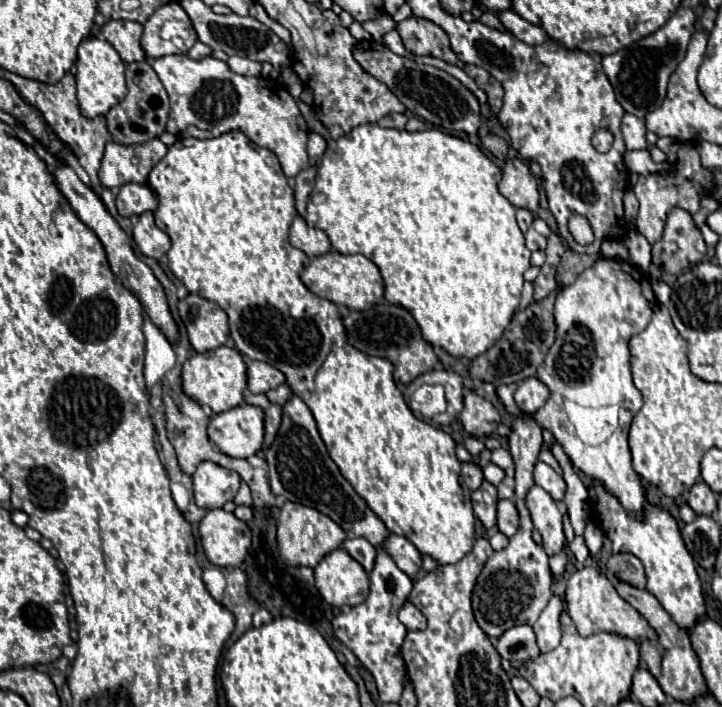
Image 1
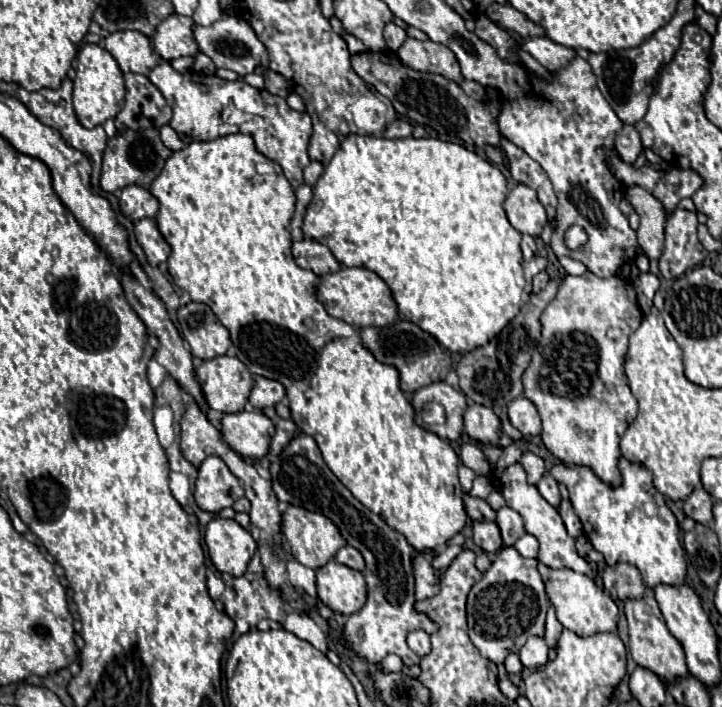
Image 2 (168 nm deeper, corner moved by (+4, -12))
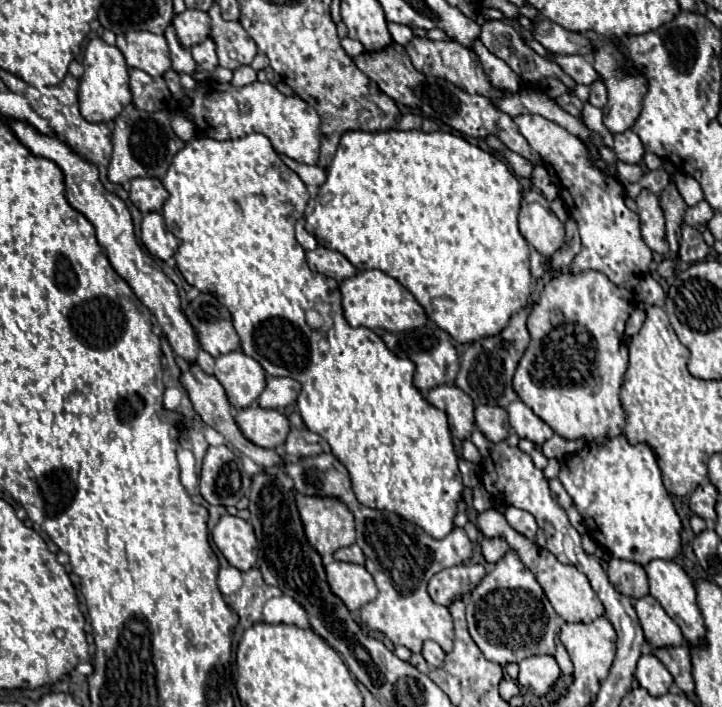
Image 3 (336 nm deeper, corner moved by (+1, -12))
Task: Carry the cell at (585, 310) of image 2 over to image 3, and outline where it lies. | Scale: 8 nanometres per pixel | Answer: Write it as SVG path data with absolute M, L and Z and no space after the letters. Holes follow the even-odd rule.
M595 270L577 276L557 274L545 284L539 302L535 302L527 320L531 342L517 364L513 390L517 392L519 400L527 404L559 436L569 440L585 438L601 442L605 438L623 434L627 422L619 400L619 388L627 370L627 346L623 342L623 330L635 304L637 298L631 290L615 286L607 276Z

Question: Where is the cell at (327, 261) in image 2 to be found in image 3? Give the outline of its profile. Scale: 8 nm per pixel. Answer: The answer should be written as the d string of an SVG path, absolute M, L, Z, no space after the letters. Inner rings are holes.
M323 246L307 252L307 262L311 270L335 278L337 282L343 282L345 278L351 278L357 272L357 268L343 254L335 250L327 250Z

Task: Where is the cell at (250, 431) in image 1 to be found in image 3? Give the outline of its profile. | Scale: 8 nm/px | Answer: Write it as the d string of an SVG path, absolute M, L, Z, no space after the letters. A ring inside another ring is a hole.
M249 406L249 408L241 408L235 420L241 432L261 448L277 448L285 444L289 434L289 420L279 410Z

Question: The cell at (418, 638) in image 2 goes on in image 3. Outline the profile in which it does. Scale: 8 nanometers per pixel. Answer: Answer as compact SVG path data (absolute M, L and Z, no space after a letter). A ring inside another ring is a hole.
M431 640L423 644L421 654L423 654L423 658L427 660L429 668L441 668L441 664L443 664L443 660L445 660L445 652L441 650L441 646L439 646L437 642L431 642Z

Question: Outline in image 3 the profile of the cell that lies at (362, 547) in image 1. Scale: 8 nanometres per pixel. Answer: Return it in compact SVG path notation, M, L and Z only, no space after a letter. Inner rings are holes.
M351 544L351 546L345 546L345 548L339 548L335 554L333 554L335 560L343 560L343 562L353 562L353 564L363 564L365 562L365 556L361 552L361 548L357 544Z

